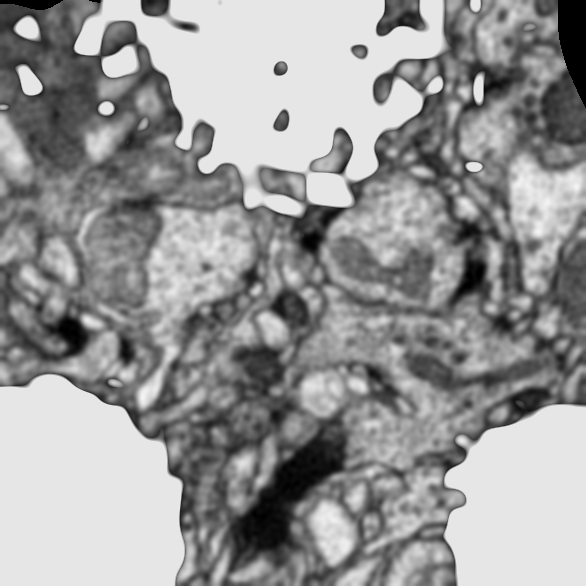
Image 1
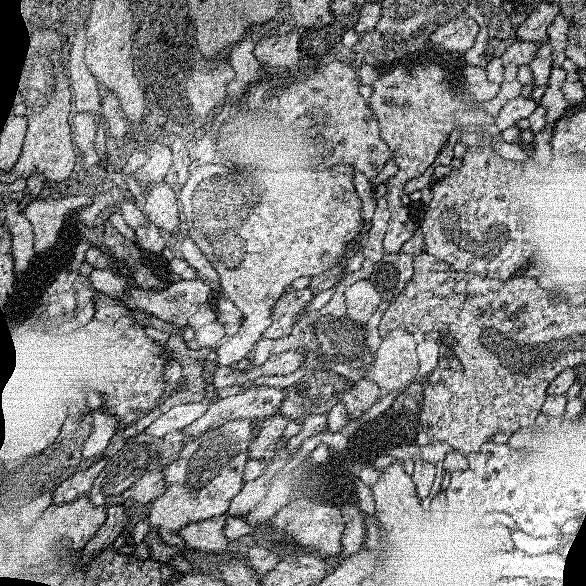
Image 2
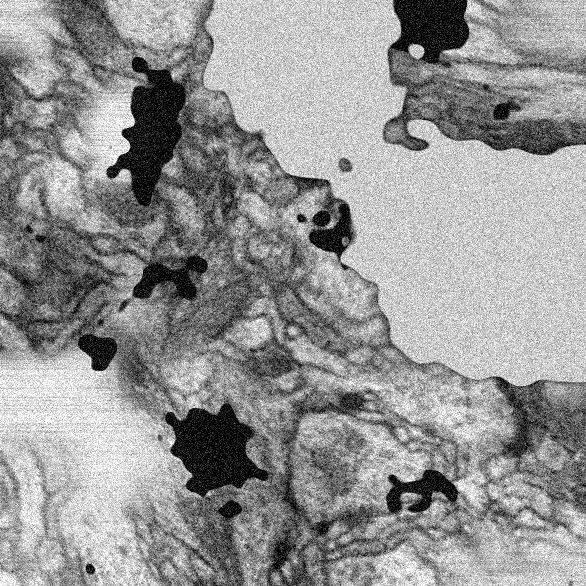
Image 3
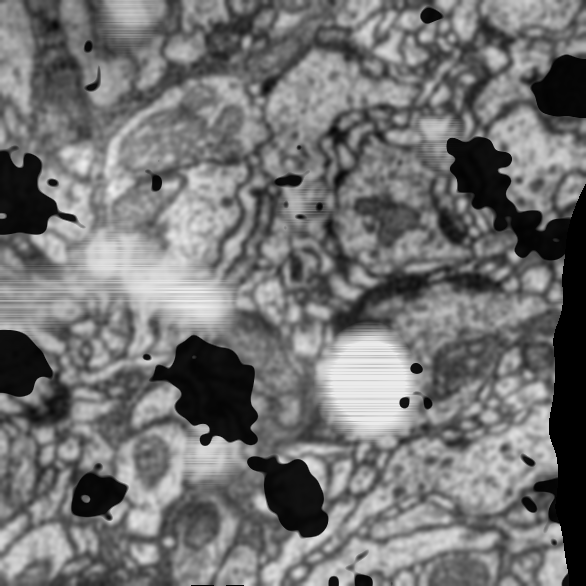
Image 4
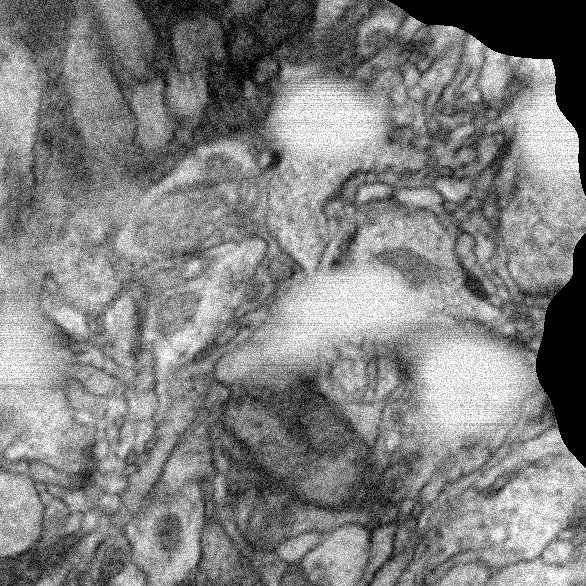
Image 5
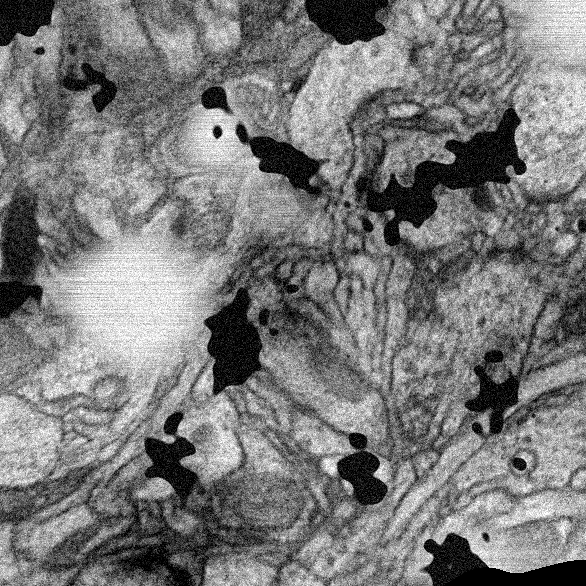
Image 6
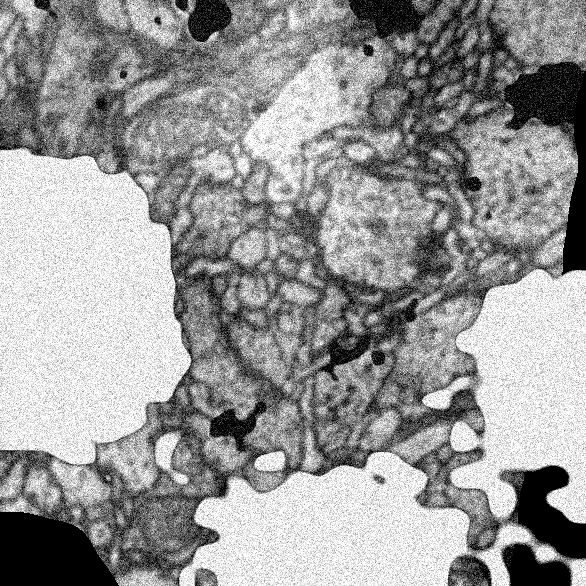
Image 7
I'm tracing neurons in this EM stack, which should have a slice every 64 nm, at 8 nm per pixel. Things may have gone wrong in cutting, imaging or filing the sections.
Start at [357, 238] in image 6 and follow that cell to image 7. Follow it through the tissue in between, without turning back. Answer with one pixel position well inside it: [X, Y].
[286, 267]

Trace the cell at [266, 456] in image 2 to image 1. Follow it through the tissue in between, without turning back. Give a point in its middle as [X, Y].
[202, 474]

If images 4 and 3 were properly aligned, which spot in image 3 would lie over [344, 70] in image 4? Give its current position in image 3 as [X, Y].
[498, 443]

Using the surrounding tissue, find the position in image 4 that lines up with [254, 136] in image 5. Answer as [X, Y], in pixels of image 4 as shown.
[244, 72]

